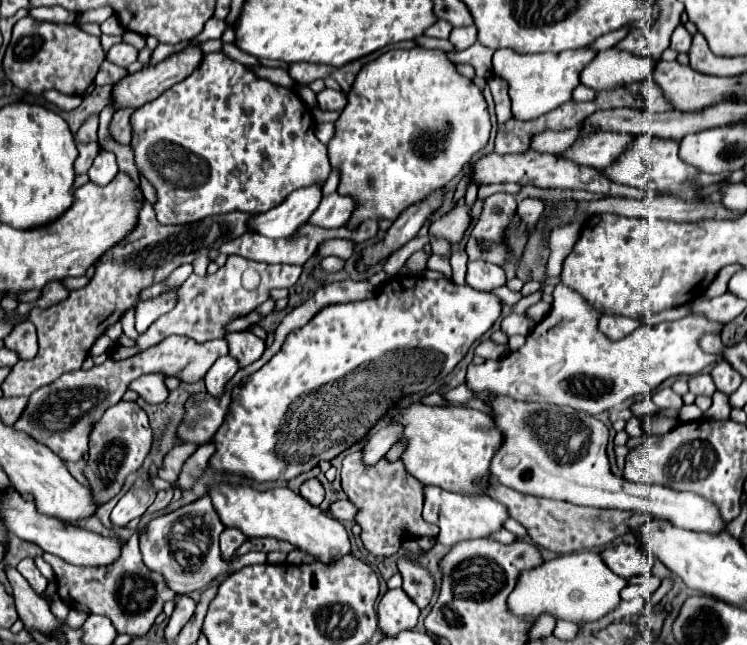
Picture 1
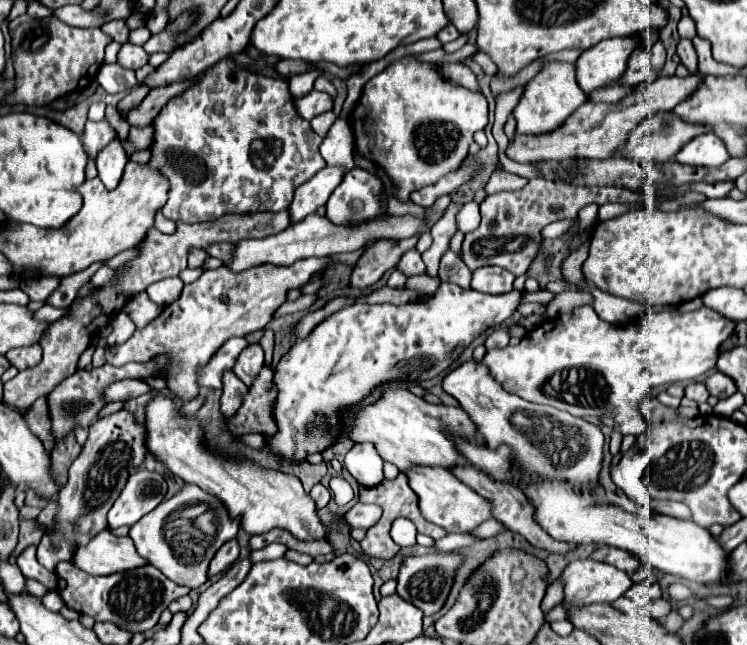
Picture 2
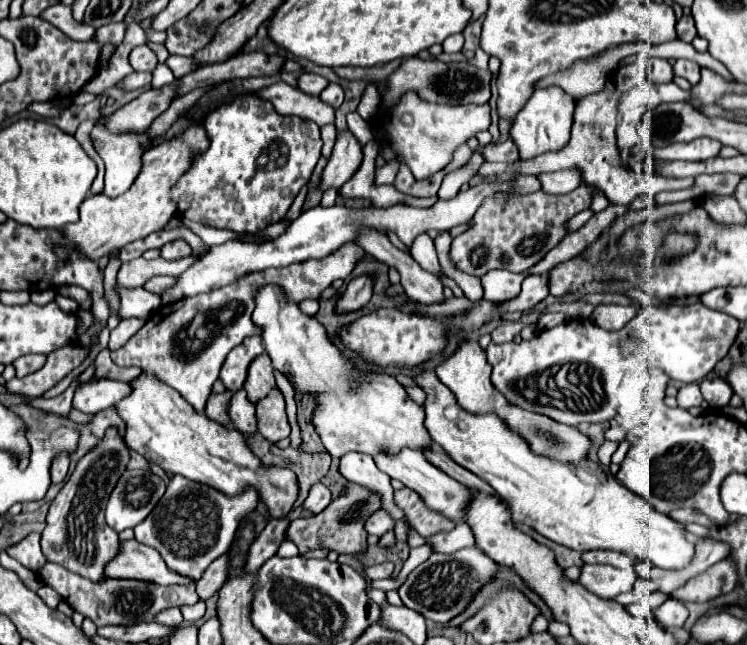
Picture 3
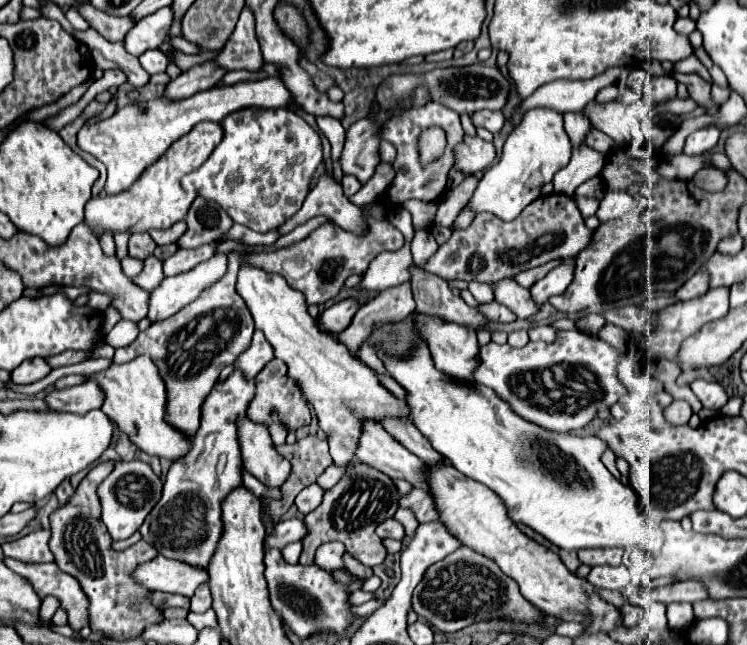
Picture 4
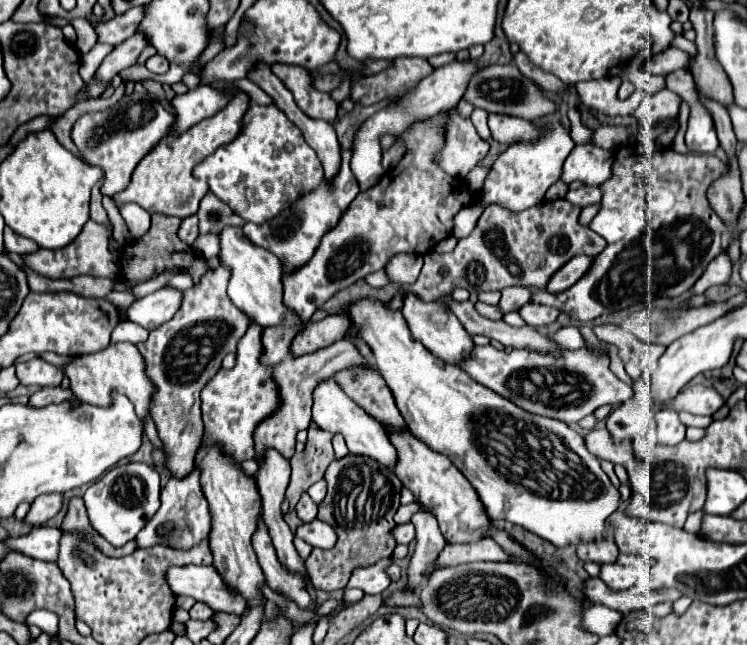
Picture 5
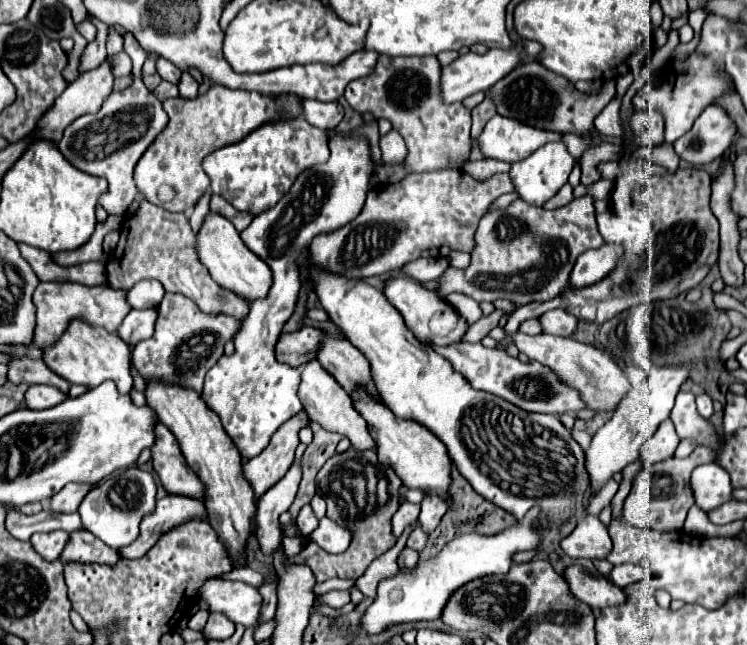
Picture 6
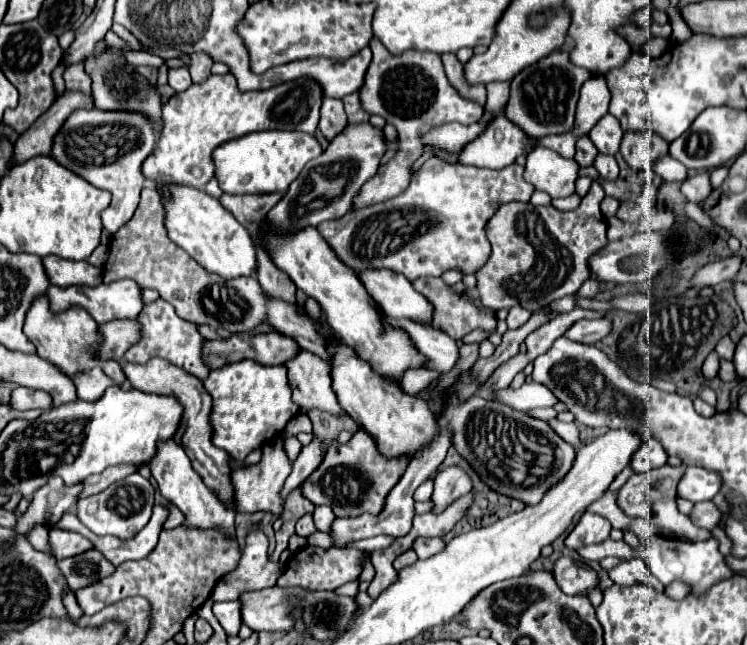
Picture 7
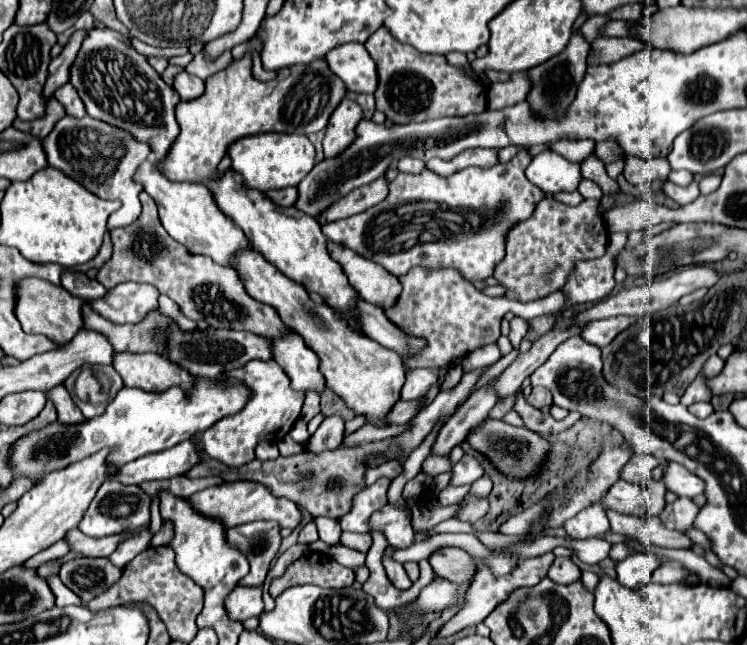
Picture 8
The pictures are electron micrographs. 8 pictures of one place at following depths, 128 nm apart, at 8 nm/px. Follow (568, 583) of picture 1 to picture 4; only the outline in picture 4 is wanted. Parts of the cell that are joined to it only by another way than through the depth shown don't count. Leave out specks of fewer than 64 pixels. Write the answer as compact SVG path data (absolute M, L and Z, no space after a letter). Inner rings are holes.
M594 566L588 574L588 582L596 588L620 590L630 584L630 572L626 566Z

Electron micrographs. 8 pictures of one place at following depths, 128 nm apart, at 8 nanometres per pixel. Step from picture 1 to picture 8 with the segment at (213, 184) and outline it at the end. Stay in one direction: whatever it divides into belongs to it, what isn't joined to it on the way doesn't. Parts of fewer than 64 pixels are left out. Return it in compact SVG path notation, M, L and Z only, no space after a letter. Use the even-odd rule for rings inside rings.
M256 134L256 136L246 136L246 138L236 140L228 148L228 156L232 158L232 168L244 176L246 186L256 188L260 192L296 186L316 164L316 160L314 160L316 150L304 134Z

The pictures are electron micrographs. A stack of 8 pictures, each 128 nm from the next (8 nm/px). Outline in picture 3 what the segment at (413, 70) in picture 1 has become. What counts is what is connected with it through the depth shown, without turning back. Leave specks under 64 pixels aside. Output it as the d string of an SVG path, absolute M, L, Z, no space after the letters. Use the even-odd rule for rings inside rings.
M408 92L408 96L400 98L396 108L392 108L384 118L378 118L374 122L374 126L380 126L380 124L392 136L390 146L394 148L396 156L404 156L412 174L418 180L422 180L422 178L428 178L434 172L442 170L450 162L452 150L456 146L464 144L468 138L476 136L478 132L488 130L490 106L488 104L482 104L482 106L476 106L476 104L470 104L470 106L432 104L432 102L420 100L420 96L416 96L416 92Z

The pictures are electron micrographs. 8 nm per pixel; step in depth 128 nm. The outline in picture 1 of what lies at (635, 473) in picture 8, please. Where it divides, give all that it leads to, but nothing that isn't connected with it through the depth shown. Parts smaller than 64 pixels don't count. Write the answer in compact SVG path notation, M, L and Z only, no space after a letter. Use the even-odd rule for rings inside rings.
M706 372L696 374L696 376L690 376L688 378L688 386L690 386L690 392L696 394L696 396L700 396L700 394L712 396L716 392L716 386L714 386L710 374L706 374Z

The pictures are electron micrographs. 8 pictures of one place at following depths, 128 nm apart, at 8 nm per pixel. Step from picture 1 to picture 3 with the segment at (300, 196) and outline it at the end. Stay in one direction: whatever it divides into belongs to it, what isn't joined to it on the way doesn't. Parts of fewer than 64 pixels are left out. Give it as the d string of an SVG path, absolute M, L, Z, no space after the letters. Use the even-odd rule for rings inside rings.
M350 130L338 132L338 140L336 140L334 152L332 152L332 156L330 156L330 160L328 160L326 168L324 168L320 188L322 190L326 190L330 186L340 188L360 168L362 158L364 158L362 146L354 138L354 134Z

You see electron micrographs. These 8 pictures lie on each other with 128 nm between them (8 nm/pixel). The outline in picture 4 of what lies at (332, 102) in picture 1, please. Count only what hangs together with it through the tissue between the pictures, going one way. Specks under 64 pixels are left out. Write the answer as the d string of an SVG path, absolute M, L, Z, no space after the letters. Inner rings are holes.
M264 78L264 80L246 80L238 84L220 84L212 90L196 92L182 100L148 100L148 102L132 102L124 108L118 108L114 116L106 120L98 120L94 124L82 126L78 132L78 146L80 150L92 154L108 168L108 180L106 180L106 194L118 194L126 188L130 188L138 176L154 164L164 150L188 134L198 122L214 120L220 122L224 116L240 110L240 108L288 108L288 104L294 104L292 94L284 88L282 80L278 78ZM324 116L324 118L316 118L318 126L322 128L322 132L326 134L326 138L332 144L332 170L336 176L342 178L342 168L340 168L340 154L344 148L344 140L346 140L346 130L342 128L340 120Z

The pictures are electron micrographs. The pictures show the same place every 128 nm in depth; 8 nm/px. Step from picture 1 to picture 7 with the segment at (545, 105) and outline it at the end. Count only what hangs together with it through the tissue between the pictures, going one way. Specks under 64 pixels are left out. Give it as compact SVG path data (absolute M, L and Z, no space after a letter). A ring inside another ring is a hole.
M538 146L528 152L524 178L534 184L536 190L544 190L552 198L564 198L574 194L578 170L580 166L574 160L562 158L558 152ZM114 320L100 324L98 328L104 340L104 344L100 344L100 352L96 352L100 360L120 360L124 352L140 338L140 326L136 320Z

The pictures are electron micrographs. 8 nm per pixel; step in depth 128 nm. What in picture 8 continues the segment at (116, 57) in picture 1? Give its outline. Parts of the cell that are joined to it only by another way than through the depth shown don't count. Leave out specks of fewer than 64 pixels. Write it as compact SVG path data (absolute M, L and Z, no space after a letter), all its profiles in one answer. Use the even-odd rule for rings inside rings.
M180 72L174 78L174 88L182 100L196 100L196 96L202 96L206 86L204 86L204 80L200 80L198 76L192 76L188 72Z

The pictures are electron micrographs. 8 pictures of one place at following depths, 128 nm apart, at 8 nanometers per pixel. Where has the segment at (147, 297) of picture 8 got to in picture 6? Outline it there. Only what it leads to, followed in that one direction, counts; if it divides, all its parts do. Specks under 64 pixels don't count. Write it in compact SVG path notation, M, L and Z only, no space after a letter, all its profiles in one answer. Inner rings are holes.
M40 282L34 292L34 304L38 308L36 312L36 330L34 330L34 344L38 348L46 348L54 340L60 338L60 334L68 328L68 324L76 318L86 320L88 324L102 326L108 332L116 332L124 316L132 310L132 306L126 302L126 290L114 290L110 286L84 286L76 282Z

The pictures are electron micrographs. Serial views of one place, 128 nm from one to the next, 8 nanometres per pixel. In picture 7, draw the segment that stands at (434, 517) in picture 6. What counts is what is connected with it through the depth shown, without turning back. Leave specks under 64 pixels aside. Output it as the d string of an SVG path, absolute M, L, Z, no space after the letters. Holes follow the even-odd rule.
M460 466L444 468L434 480L434 494L432 494L432 500L436 504L434 512L442 512L448 504L464 496L470 488L472 488L472 478Z

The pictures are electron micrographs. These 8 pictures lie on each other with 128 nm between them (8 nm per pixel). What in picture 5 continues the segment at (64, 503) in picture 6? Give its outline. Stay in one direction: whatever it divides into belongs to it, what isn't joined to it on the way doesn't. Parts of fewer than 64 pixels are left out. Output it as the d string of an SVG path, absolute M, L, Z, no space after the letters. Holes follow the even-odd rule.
M42 494L42 496L38 496L34 500L28 516L26 516L26 522L32 524L32 526L44 524L46 520L54 518L60 512L62 502L64 502L62 494Z

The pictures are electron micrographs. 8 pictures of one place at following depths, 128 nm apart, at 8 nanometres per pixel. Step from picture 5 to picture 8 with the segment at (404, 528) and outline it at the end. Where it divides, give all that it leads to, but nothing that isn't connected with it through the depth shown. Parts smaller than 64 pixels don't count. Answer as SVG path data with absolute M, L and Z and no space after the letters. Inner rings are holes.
M444 548L430 556L430 564L436 574L452 582L472 582L476 574L476 566L472 556L462 548Z

